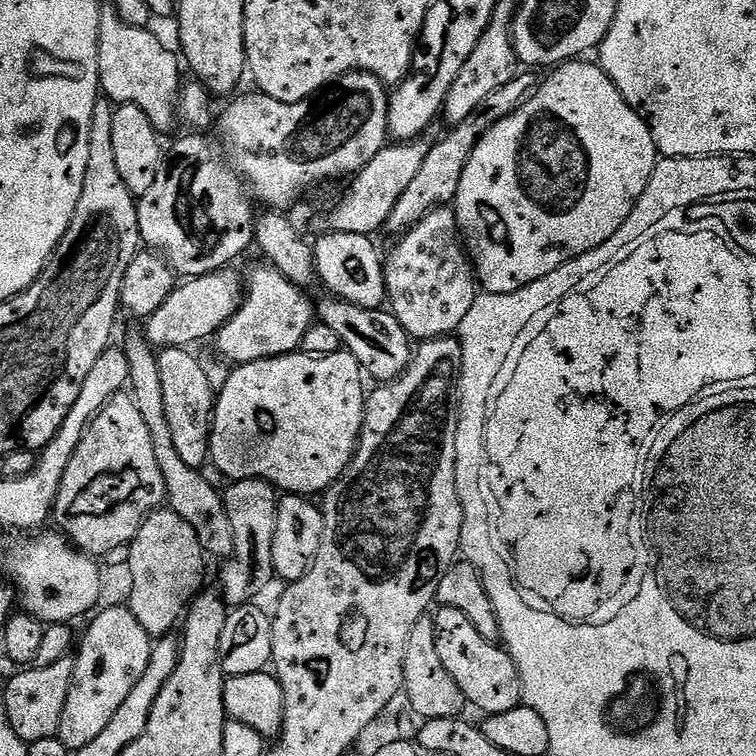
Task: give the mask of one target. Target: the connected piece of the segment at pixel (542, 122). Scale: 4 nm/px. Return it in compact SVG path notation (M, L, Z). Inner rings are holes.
M577 58L553 67L545 75L549 76L539 81L536 91L522 106L518 106L518 110L502 118L502 122L495 124L480 139L478 146L474 146L474 154L470 154L470 162L466 162L466 170L462 170L462 182L458 182L458 194L454 201L456 227L462 237L468 258L472 262L479 287L484 292L510 294L514 290L522 290L522 286L530 286L530 282L538 282L538 278L546 278L546 274L558 270L558 266L614 238L614 234L618 234L626 218L630 218L638 198L642 198L654 174L658 163L658 153L650 126L628 105L626 98L622 98L618 86L614 86L614 82L605 74L599 63L587 64L586 61L587 59Z

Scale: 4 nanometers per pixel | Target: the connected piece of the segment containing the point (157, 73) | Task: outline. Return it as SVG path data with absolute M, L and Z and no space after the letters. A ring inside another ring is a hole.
M101 7L100 25L98 26L100 90L107 99L112 101L113 105L133 104L138 106L138 110L142 110L142 114L146 114L146 118L150 118L150 122L155 126L157 132L167 134L172 128L172 119L177 119L178 116L178 105L182 91L182 79L180 80L182 60L175 51L172 53L152 31L151 27L126 26L121 22L115 7Z

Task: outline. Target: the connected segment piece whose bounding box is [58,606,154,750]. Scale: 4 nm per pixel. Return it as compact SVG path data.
M127 606L103 608L91 617L92 625L85 630L84 641L81 644L79 641L70 694L66 694L66 706L62 710L58 739L73 750L87 746L106 727L110 718L114 718L118 706L122 706L138 678L142 678L152 653L153 637L142 630L142 622L134 618Z

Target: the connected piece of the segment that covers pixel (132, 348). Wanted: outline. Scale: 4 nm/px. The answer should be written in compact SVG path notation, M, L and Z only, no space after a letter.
M143 331L126 333L122 347L126 354L126 362L130 362L128 388L134 406L138 406L138 414L142 414L146 422L146 430L150 430L150 442L154 442L154 458L158 458L158 470L162 470L167 505L178 514L178 518L182 518L182 522L193 528L194 534L198 534L198 542L209 557L231 557L234 536L230 530L230 518L226 514L221 489L207 483L202 478L200 469L186 466L186 462L182 462L178 449L174 446L170 424L166 422L166 404L162 402L160 357L157 349L152 347Z

